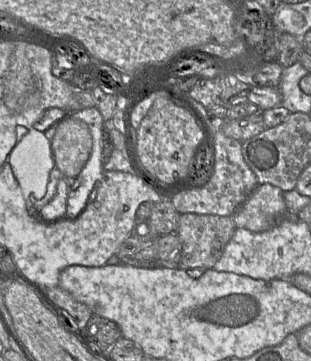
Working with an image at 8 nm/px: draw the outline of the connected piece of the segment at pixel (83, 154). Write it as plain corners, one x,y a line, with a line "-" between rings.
68,114
58,125
51,148
55,165
63,176
76,177
84,168
93,148
88,125

